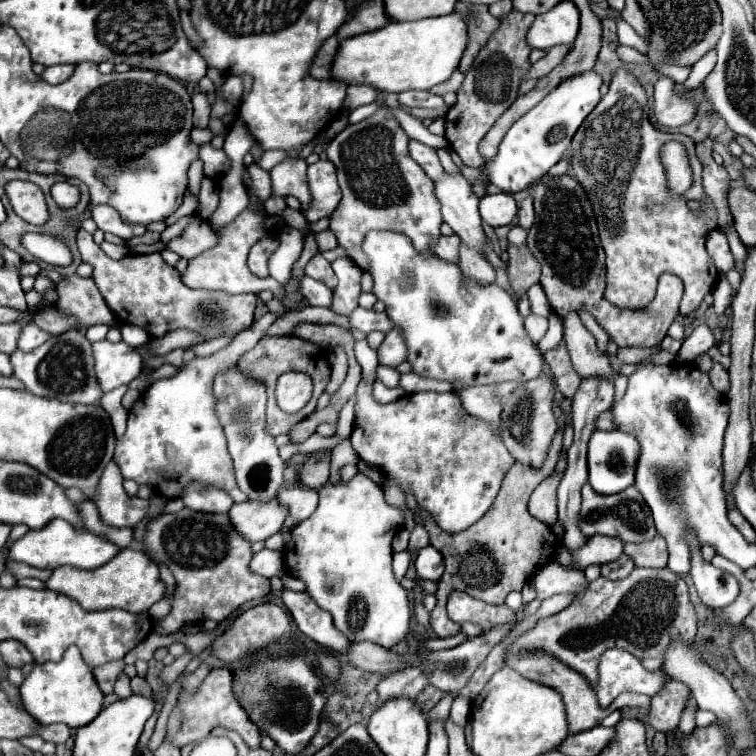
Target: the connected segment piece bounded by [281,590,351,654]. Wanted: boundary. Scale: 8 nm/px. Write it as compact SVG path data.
M285 590L281 596L283 604L289 608L297 628L315 640L321 646L327 646L331 650L337 650L341 654L347 654L349 650L349 638L345 634L339 634L339 630L333 626L333 618L329 612L321 610L317 602L307 592L293 592Z

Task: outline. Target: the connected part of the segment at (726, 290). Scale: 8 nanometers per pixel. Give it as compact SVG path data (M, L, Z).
M721 274L715 288L713 288L713 296L715 296L715 302L713 302L713 308L715 308L715 314L721 316L729 306L731 306L731 298L733 298L733 288L729 286L727 278Z

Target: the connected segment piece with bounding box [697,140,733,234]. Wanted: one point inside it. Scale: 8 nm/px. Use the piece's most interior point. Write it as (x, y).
(715, 178)

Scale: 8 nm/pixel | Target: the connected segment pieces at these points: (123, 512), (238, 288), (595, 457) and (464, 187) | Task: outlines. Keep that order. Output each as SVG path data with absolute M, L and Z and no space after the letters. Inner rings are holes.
M113 460L107 464L101 476L93 502L97 502L101 518L119 528L135 526L137 522L141 522L149 506L147 500L141 500L137 496L133 498L127 496L127 492L123 490L121 470L117 470L117 464Z
M243 172L243 184L249 192L251 204L247 210L243 210L233 222L229 222L227 226L221 226L215 230L217 234L217 244L209 250L205 250L203 254L199 254L197 258L189 260L187 270L181 274L181 280L189 286L189 288L207 288L207 290L225 290L229 294L241 294L241 292L253 292L259 294L261 290L271 290L277 298L281 298L281 286L271 280L271 278L255 278L255 274L251 274L251 270L247 268L247 254L251 250L251 246L255 242L259 242L261 238L265 238L269 234L267 226L265 226L265 210L257 210L257 196L251 192L251 180L249 180L249 172ZM249 224L251 224L251 236L249 236Z
M597 430L589 440L589 484L599 494L617 494L633 484L635 468L637 468L639 442L631 434L621 430L601 432Z
M443 172L437 180L433 180L433 192L441 202L443 220L467 246L483 252L485 232L479 216L479 198L473 194L473 184L461 172Z

